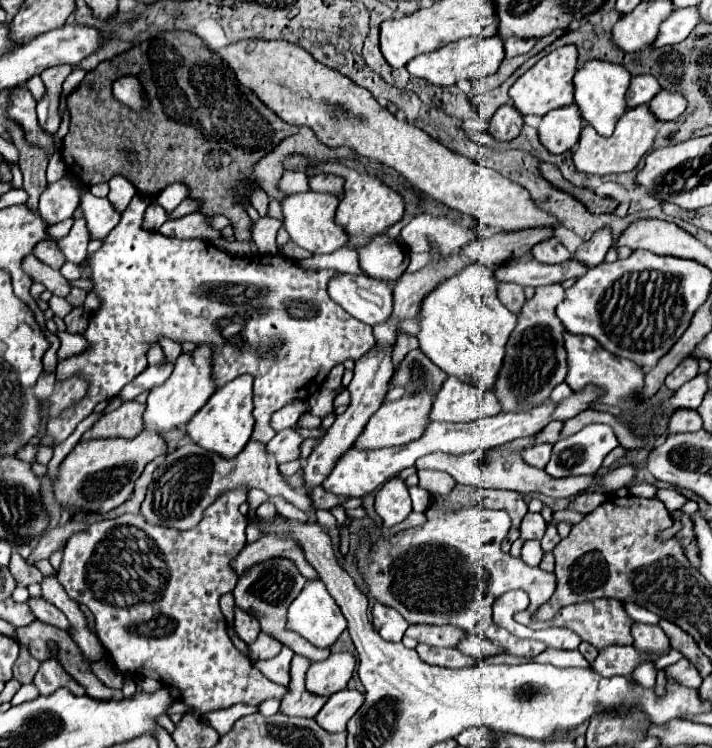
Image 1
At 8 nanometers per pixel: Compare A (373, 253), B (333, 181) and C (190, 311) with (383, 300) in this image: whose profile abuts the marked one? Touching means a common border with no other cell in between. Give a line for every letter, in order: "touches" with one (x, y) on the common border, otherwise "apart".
A: touches (377, 279)
B: apart
C: touches (341, 306)

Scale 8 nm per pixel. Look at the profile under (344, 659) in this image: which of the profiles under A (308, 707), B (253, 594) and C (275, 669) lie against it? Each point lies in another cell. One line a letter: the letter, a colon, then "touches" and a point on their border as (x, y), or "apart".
A: touches (306, 687)
B: touches (322, 659)
C: apart

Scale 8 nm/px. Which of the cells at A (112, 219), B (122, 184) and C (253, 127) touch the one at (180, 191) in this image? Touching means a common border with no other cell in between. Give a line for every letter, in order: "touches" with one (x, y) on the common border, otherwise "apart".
A: apart
B: apart
C: touches (175, 182)

